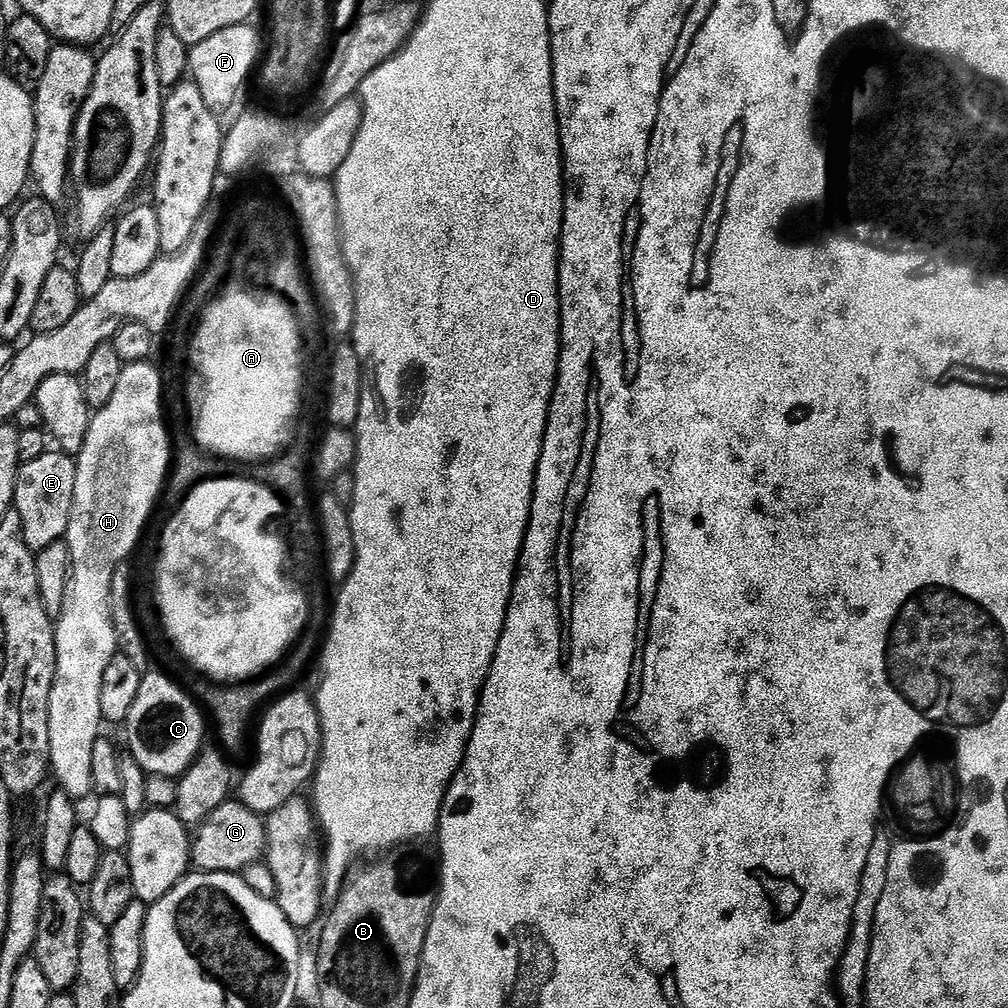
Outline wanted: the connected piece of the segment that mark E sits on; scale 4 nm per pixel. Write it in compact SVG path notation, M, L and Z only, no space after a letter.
M49 450L42 458L34 458L34 462L21 464L18 470L18 482L14 486L14 510L22 518L22 530L26 534L26 546L32 552L46 550L53 542L65 539L70 526L70 514L74 510L74 482L76 481L76 462L69 453Z

